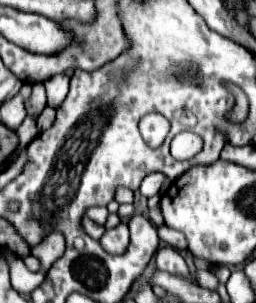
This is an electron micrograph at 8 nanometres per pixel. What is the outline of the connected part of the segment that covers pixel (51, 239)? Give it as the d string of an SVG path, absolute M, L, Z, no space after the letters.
M54 230L52 234L48 234L44 238L42 244L38 244L34 250L32 250L32 256L36 256L40 260L40 270L42 274L46 274L52 266L52 262L55 262L65 250L65 238L64 235L57 230Z

